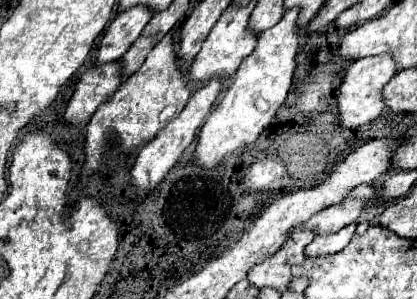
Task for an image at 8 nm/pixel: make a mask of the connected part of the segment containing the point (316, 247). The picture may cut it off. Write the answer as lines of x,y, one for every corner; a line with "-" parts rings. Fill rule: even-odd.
348,224
348,226
344,226
342,230
338,230
334,234
316,236
310,242
310,246
304,250
304,256
306,258
318,258
318,256
328,256
328,254
340,252
352,240
354,228
356,228
356,224

